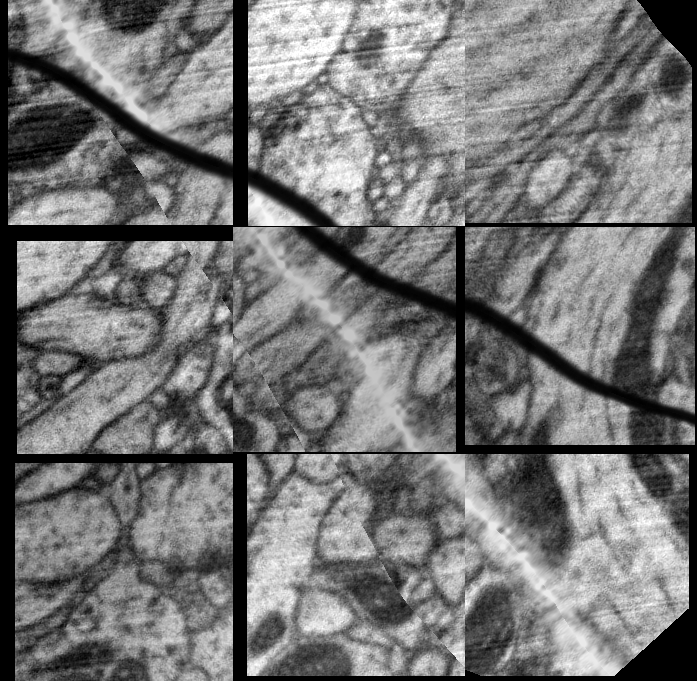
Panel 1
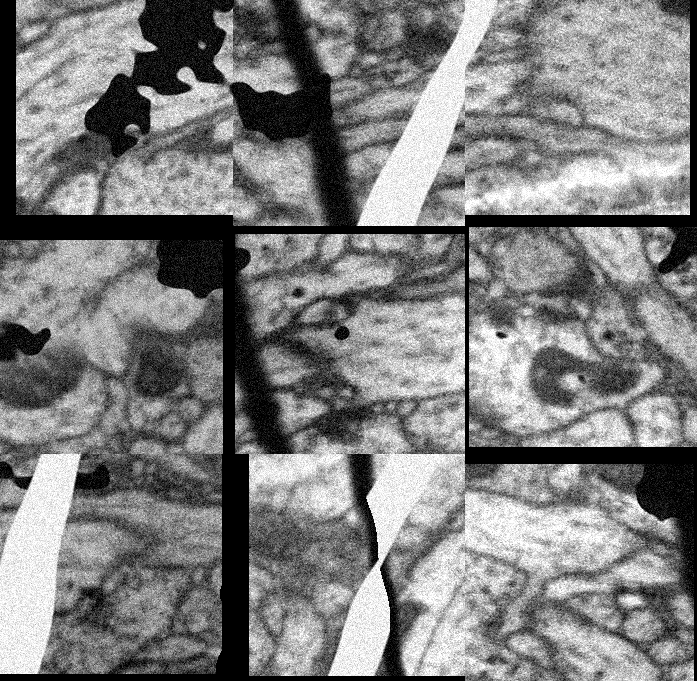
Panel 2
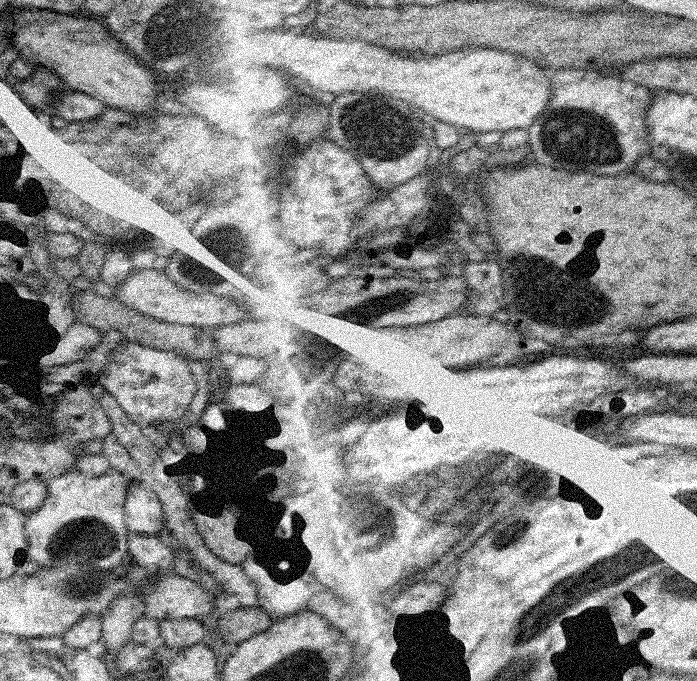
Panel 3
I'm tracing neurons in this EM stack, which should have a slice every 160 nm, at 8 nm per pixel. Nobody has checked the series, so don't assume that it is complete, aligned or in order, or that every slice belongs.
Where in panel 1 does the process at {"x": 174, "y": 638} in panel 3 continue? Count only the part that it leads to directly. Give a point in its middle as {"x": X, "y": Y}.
{"x": 427, "y": 668}

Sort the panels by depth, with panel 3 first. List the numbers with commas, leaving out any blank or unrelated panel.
3, 1, 2

